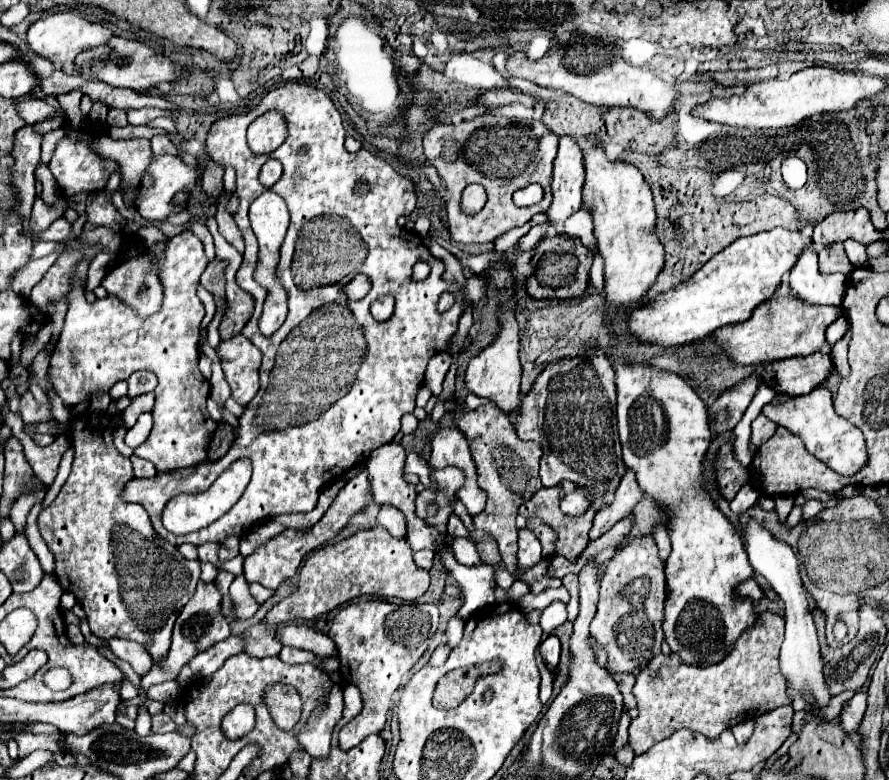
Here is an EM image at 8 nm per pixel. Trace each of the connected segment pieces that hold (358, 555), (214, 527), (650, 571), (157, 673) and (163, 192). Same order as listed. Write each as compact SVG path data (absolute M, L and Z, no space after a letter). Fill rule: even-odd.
M380 526L360 530L342 542L326 544L324 548L314 550L304 560L300 568L298 588L290 596L272 606L272 610L266 616L266 624L252 626L242 634L248 640L246 652L258 658L278 655L283 647L278 639L273 639L278 624L318 618L362 594L414 600L428 590L428 584L430 574L414 564L412 550L406 540L392 538L386 530L380 530Z
M306 84L280 86L268 92L256 108L216 120L208 132L206 148L212 160L224 168L232 166L236 170L234 194L238 196L240 206L238 212L234 214L234 220L246 242L246 254L242 266L236 272L236 282L254 298L254 312L246 322L246 326L242 328L242 336L246 336L262 352L262 358L276 358L280 342L290 334L294 326L298 326L304 318L308 318L312 310L326 306L328 302L340 300L338 284L302 290L292 282L292 254L300 226L304 226L304 222L310 222L320 214L336 214L346 218L356 228L356 232L362 236L368 249L368 255L360 266L360 272L364 272L372 280L372 290L358 302L344 302L344 306L362 326L368 348L364 358L360 358L356 378L352 378L352 382L348 382L348 386L340 390L340 398L336 398L336 402L332 402L328 410L320 410L320 416L312 418L312 422L300 422L300 426L284 426L284 428L268 426L268 430L252 430L252 414L256 414L256 402L252 400L248 406L244 406L244 414L238 418L238 436L234 444L220 460L196 464L190 468L178 468L170 472L158 472L154 478L148 480L132 478L132 482L128 482L128 488L124 490L124 500L142 504L152 518L156 534L174 546L180 546L182 542L192 542L196 546L206 542L224 544L228 536L240 536L240 534L244 536L258 520L280 514L314 510L318 494L326 484L340 478L354 464L362 464L370 456L370 452L376 450L378 446L392 442L392 438L400 430L400 418L412 412L416 406L416 392L424 380L428 360L438 352L446 350L450 336L456 332L458 320L464 314L466 306L470 308L478 306L478 302L487 294L486 281L478 276L468 278L464 282L464 288L460 288L452 280L442 278L444 262L428 252L420 236L410 236L406 230L402 230L396 224L400 216L410 214L416 206L414 182L398 174L388 160L384 160L380 154L368 148L360 148L354 154L348 152L344 148L344 138L346 130L342 124L342 116L334 108L332 100L324 92ZM270 108L284 114L288 138L278 150L264 156L256 156L246 144L246 128L254 118L262 116ZM268 158L276 158L284 166L282 178L270 190L282 196L290 208L290 228L280 246L280 262L276 266L276 278L280 280L280 284L288 294L288 318L282 324L282 328L274 332L270 338L262 336L256 328L258 316L262 312L262 302L266 300L268 290L254 280L254 270L258 264L258 240L248 222L250 204L254 202L254 198L266 192L266 188L262 188L258 180L258 172ZM358 180L370 184L368 194L364 196L352 194L352 188ZM416 260L426 260L432 268L430 276L424 282L410 280L412 266L416 264ZM442 292L452 292L456 298L456 304L446 314L436 312L436 302ZM384 294L390 294L396 300L396 310L390 316L390 320L378 322L370 316L368 308L376 298ZM238 456L248 456L252 460L254 472L246 488L246 494L242 494L236 506L232 506L232 510L228 510L222 518L218 518L216 522L194 534L186 536L170 534L160 522L164 504L176 494L204 492L214 482L214 478L218 478L220 472L228 468Z
M650 534L644 536L628 536L614 552L612 560L604 570L604 588L600 592L600 604L596 618L592 620L592 636L598 644L606 650L608 662L606 668L610 672L620 674L640 674L648 662L660 654L662 646L662 608L664 608L664 594L666 594L666 580L664 580L664 562L658 556L656 542Z
M198 582L198 590L196 594L190 598L190 602L182 608L176 624L174 624L174 634L172 634L172 646L168 650L168 654L158 660L152 670L142 678L142 688L144 692L148 690L148 686L152 684L160 684L160 682L166 682L166 680L176 680L180 676L180 670L200 652L208 650L210 646L214 646L216 642L220 640L226 640L230 636L230 626L228 626L228 620L222 616L220 612L220 592L218 588L210 582Z
M152 156L146 172L152 174L154 184L144 196L136 194L134 198L134 204L140 208L143 218L158 220L185 209L173 205L172 200L180 190L194 190L198 182L198 168L184 164L178 156Z

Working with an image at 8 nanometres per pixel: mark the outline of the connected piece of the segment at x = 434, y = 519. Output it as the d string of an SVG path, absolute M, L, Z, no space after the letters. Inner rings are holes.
M446 466L442 470L430 468L430 480L432 484L436 484L436 488L424 488L416 496L416 516L420 516L428 526L436 528L440 534L448 534L446 524L458 500L456 492L460 490L460 486L464 486L464 472L456 466ZM430 500L436 500L440 504L436 516L426 514L426 502Z

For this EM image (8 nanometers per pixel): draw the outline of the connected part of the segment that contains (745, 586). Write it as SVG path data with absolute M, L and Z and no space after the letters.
M754 579L740 583L738 585L738 594L740 594L740 596L750 596L750 598L756 602L765 596L762 589Z

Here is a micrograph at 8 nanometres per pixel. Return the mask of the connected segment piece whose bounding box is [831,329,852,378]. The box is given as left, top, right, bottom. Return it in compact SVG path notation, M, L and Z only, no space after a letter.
M849 329L848 332L844 335L842 340L838 341L831 350L831 356L837 369L837 373L841 377L847 377L850 373L850 366L848 363L848 346L851 338L851 330Z

